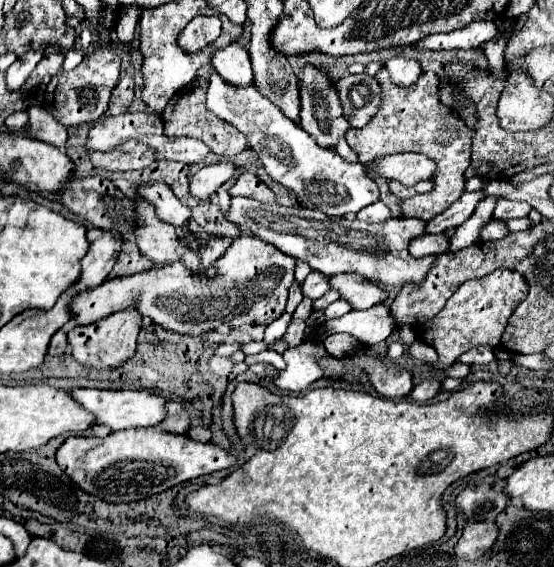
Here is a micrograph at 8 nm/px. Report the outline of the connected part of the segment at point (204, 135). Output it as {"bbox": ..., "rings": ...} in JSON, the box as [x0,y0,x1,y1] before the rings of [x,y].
{"bbox":[162,77,246,157],"rings":[[[201,77],[194,84],[192,91],[178,91],[166,105],[162,119],[166,125],[166,135],[170,137],[196,137],[200,141],[204,141],[216,155],[224,155],[224,157],[234,157],[238,155],[242,149],[246,148],[246,139],[231,124],[219,119],[206,108],[206,90],[208,81]]]}

